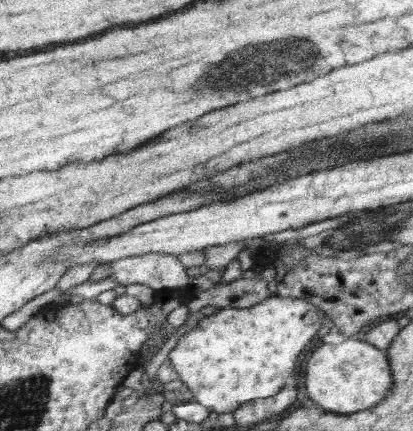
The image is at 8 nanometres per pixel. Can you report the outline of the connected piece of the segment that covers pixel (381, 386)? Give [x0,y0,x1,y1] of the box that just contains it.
[304,339,392,415]

